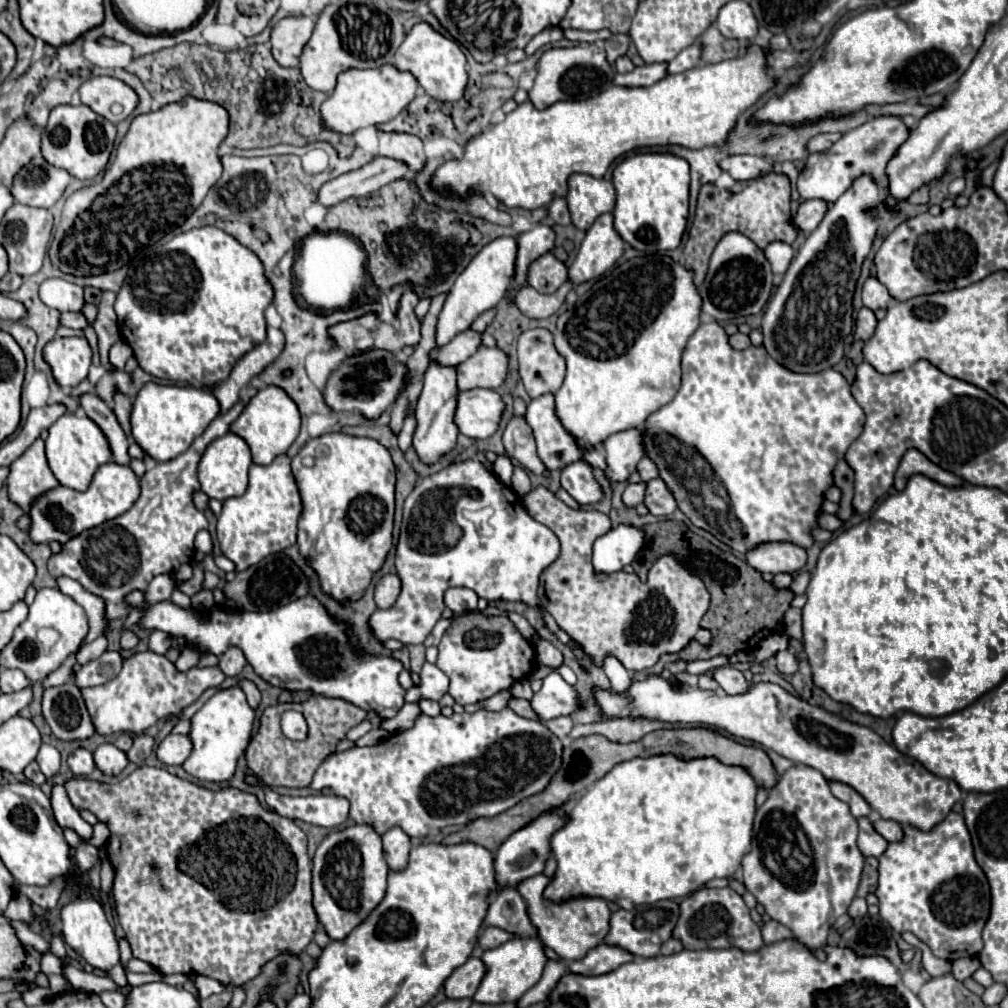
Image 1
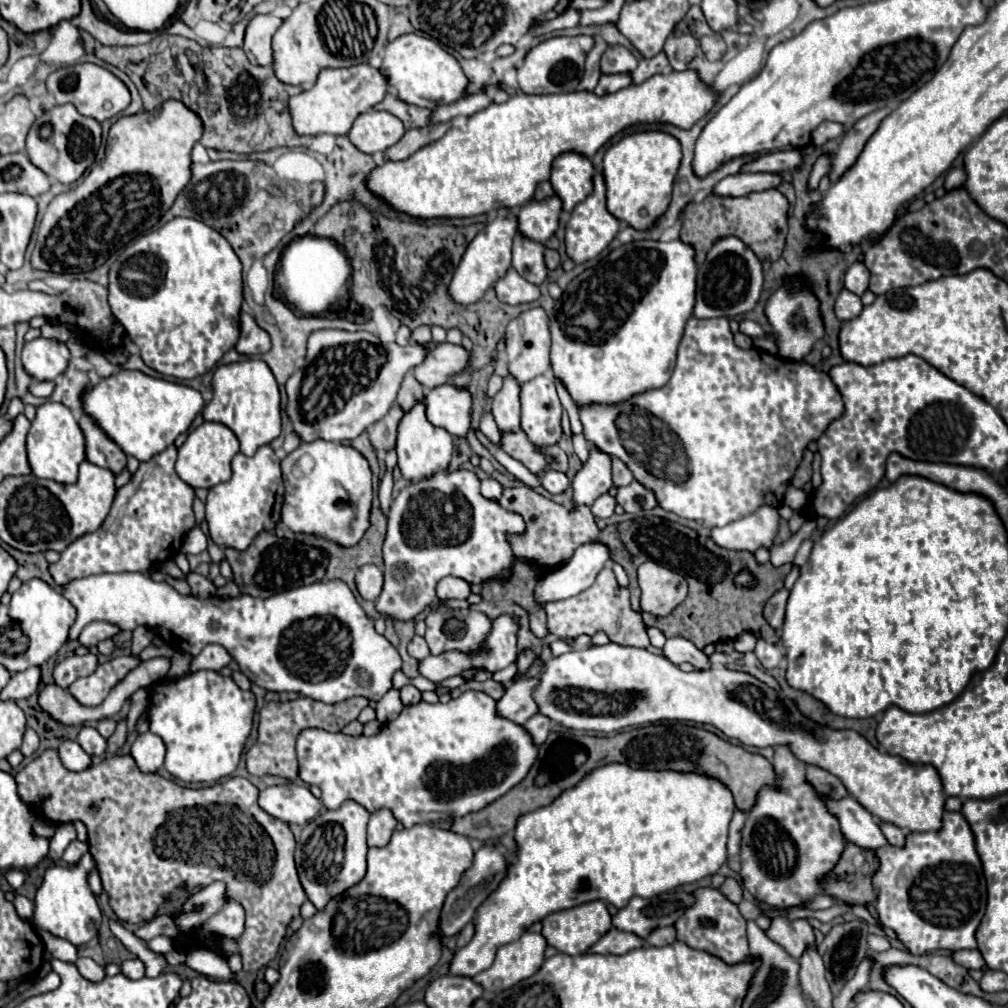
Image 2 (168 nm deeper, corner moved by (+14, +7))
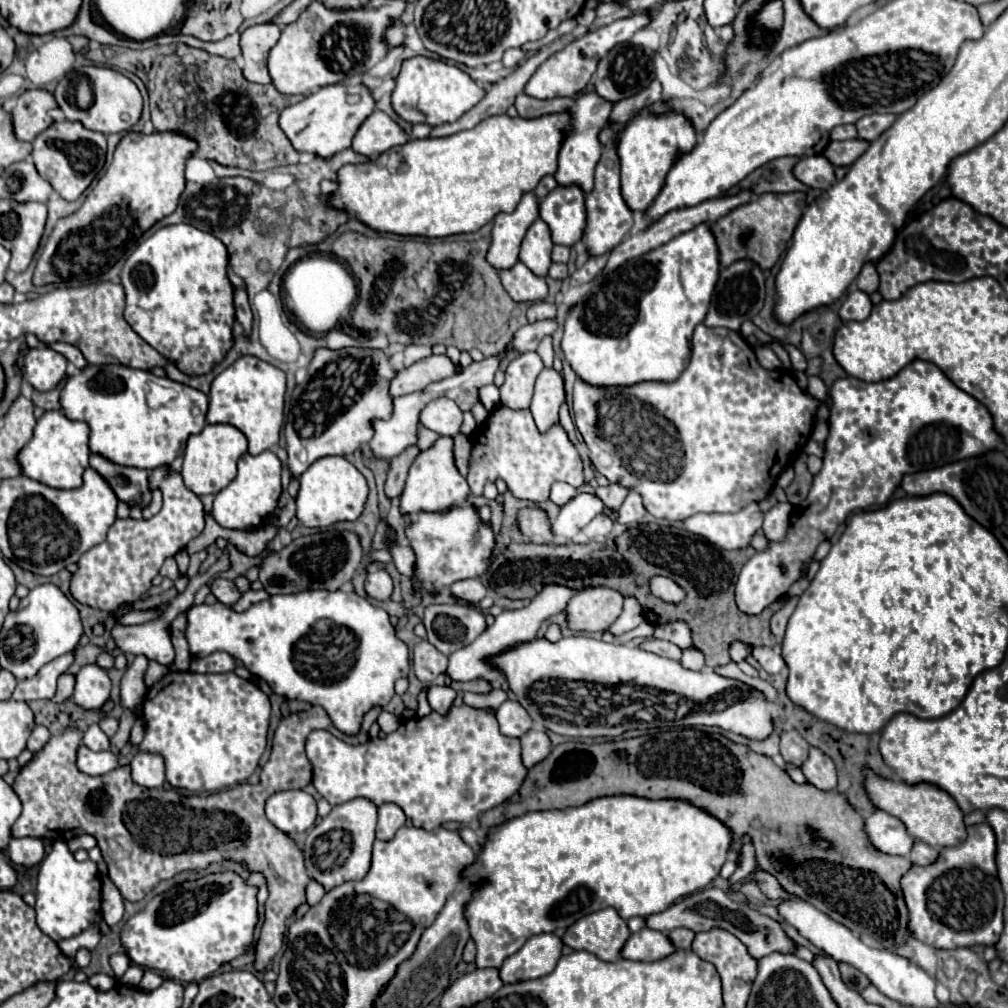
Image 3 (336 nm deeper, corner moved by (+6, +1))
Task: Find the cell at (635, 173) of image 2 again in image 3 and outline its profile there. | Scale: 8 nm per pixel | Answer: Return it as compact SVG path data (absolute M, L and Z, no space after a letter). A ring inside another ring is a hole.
M642 113L636 117L620 137L618 159L620 159L620 179L622 179L622 197L632 211L642 211L652 205L656 193L664 187L664 177L668 169L684 155L696 147L696 133L682 115L666 113L660 117Z

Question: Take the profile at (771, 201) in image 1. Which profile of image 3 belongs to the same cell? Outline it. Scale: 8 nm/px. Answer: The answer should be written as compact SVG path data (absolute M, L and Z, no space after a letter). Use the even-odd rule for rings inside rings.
M766 193L764 197L740 205L728 215L720 217L716 223L712 223L712 233L716 237L716 245L720 253L720 265L728 267L738 259L750 259L762 269L772 269L786 253L786 245L792 237L792 229L796 227L796 217L800 217L800 213L802 207L796 195L792 195L790 199L790 195L784 197L784 195Z

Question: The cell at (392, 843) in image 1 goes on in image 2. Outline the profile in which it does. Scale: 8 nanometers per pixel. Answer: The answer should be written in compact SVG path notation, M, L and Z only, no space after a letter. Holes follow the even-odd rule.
M378 809L370 815L368 821L368 845L370 847L384 847L384 843L388 843L394 827L396 827L396 819L392 815L390 809Z

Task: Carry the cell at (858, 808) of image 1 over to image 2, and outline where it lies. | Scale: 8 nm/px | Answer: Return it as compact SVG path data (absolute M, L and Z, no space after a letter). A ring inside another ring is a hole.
M808 765L808 767L806 767L806 779L810 781L810 785L812 785L818 793L828 795L828 797L832 797L832 799L842 799L842 797L848 795L848 791L846 791L846 787L842 785L842 781L840 781L836 775L824 771L822 767Z

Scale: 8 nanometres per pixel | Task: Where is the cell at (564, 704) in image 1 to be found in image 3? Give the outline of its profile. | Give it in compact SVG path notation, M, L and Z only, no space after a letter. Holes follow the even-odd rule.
M516 699L504 701L496 711L496 719L506 737L522 737L532 729L532 717L528 717L528 711Z

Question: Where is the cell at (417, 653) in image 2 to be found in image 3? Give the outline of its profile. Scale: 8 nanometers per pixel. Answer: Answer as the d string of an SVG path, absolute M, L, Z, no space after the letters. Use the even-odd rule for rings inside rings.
M422 639L416 647L414 647L414 655L412 655L412 667L414 673L420 681L430 683L432 679L436 679L440 673L446 671L448 665L448 657L442 655L430 641Z

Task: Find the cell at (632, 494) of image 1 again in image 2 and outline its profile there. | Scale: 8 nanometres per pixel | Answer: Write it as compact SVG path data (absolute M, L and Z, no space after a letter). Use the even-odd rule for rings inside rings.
M604 493L600 499L596 499L596 503L590 507L590 511L596 519L608 519L614 513L614 507L616 507L616 499L610 497L608 493Z

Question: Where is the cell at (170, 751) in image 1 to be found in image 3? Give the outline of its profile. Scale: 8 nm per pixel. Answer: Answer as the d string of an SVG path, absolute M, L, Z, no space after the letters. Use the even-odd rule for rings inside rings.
M136 753L132 763L132 779L142 787L162 787L166 781L164 757L158 753Z

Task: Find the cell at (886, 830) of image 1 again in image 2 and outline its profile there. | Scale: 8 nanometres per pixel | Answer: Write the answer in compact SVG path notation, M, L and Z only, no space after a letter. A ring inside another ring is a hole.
M882 823L882 831L884 831L884 835L886 835L890 845L896 845L896 847L906 845L906 833L902 833L900 827L896 827L892 823Z

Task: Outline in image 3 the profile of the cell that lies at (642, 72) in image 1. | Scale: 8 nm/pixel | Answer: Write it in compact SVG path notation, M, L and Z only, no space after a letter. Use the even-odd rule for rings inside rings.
M588 93L588 95L582 95L576 101L576 105L570 109L572 129L562 143L562 149L558 155L558 171L554 175L558 185L580 185L580 189L584 189L584 193L590 193L594 189L594 169L602 155L598 131L610 117L612 107L614 107L612 101L604 101L604 97L600 97L596 93Z

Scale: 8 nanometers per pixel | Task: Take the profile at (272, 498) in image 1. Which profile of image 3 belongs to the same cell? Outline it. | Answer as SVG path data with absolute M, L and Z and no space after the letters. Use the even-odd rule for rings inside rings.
M264 451L260 455L244 453L238 459L236 479L228 487L224 487L220 493L216 493L212 517L226 529L250 531L264 525L276 513L278 499L282 495L280 471L282 471L282 465L272 451Z

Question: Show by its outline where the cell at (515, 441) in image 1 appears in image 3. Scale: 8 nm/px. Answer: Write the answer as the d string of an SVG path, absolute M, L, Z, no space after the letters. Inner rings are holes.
M522 353L510 361L506 383L500 387L502 405L508 409L528 409L538 373L544 369L538 353Z

